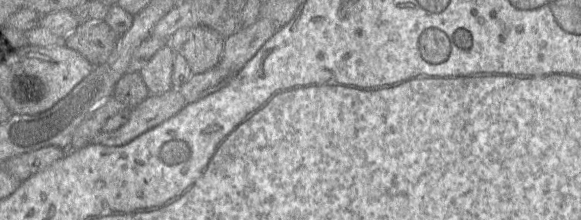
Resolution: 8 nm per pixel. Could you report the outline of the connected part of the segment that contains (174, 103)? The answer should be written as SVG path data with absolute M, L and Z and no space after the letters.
M172 88L166 93L150 94L144 101L131 109L128 122L112 131L101 131L93 143L106 146L121 146L141 134L173 117L186 106L179 89Z

